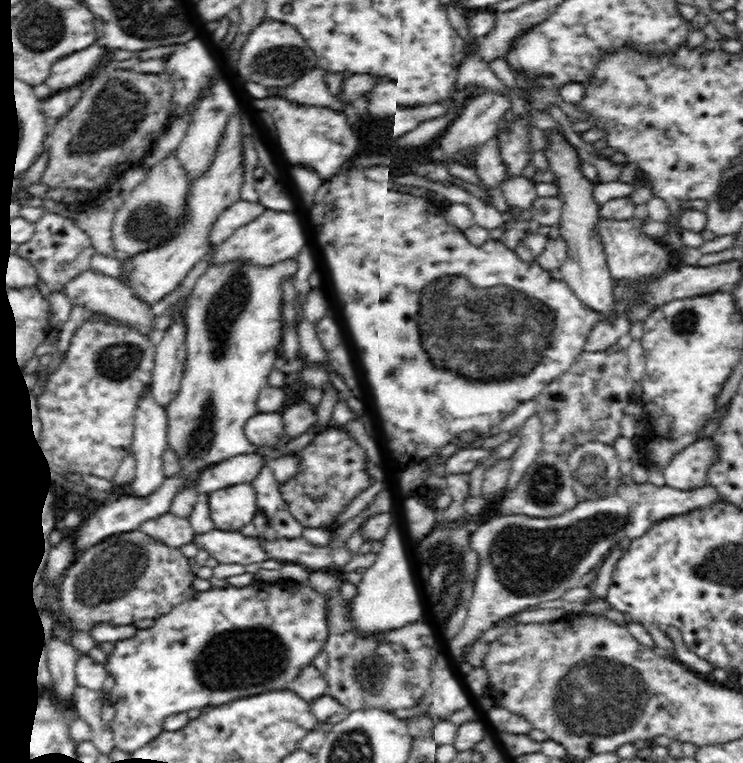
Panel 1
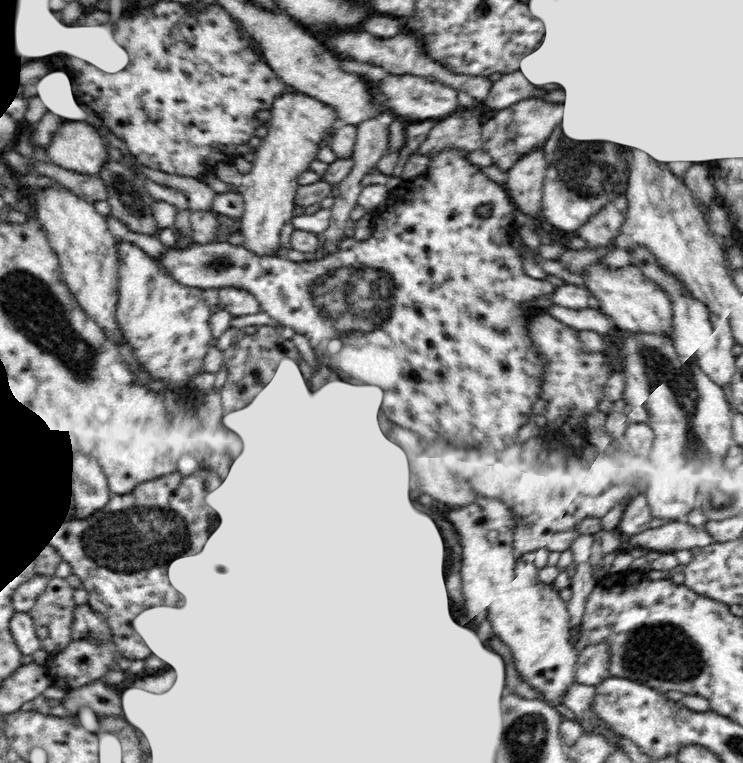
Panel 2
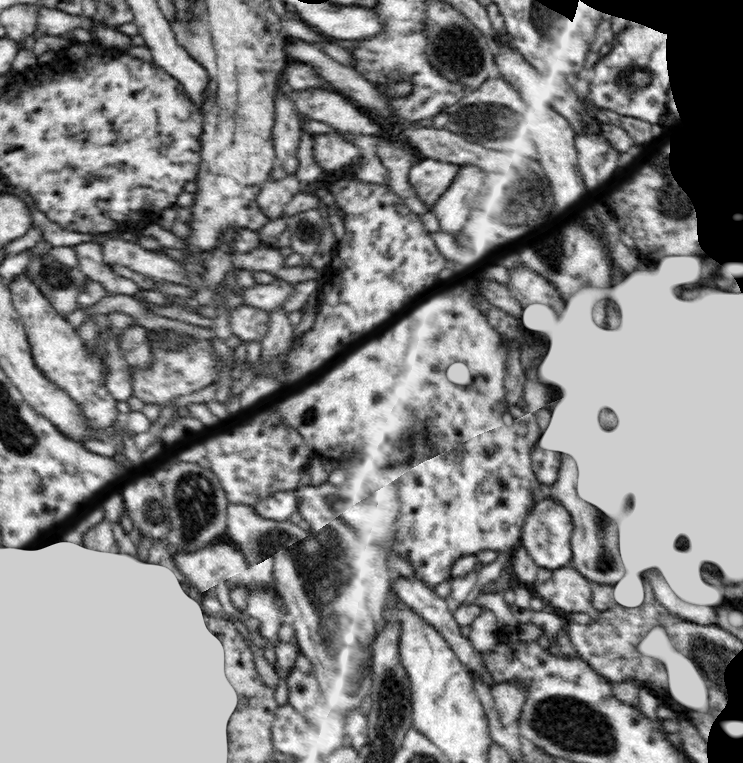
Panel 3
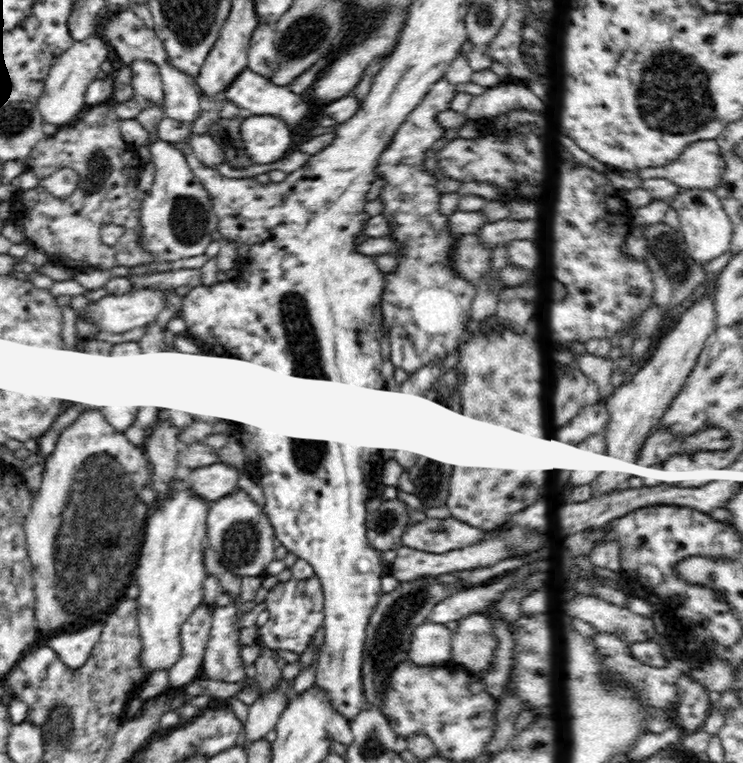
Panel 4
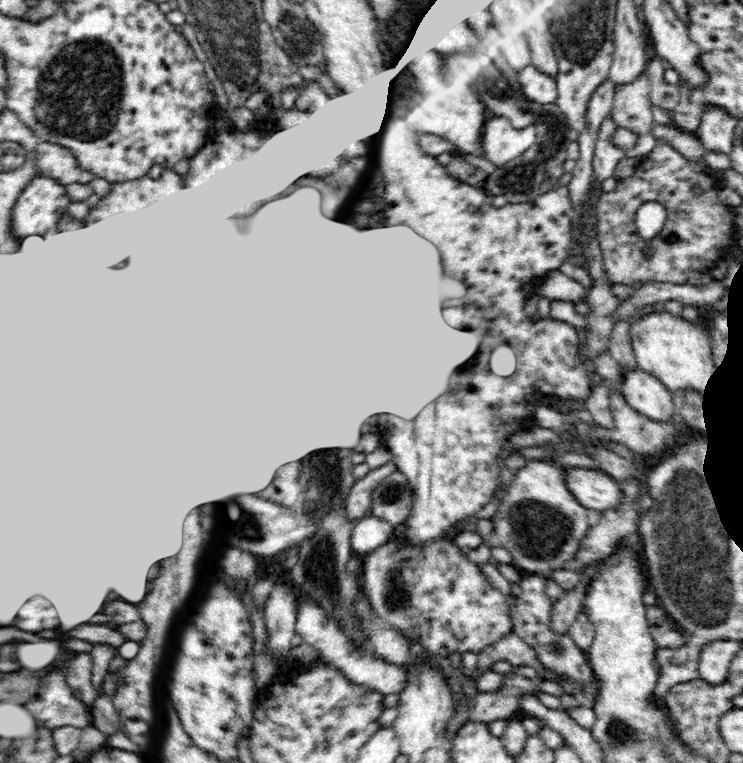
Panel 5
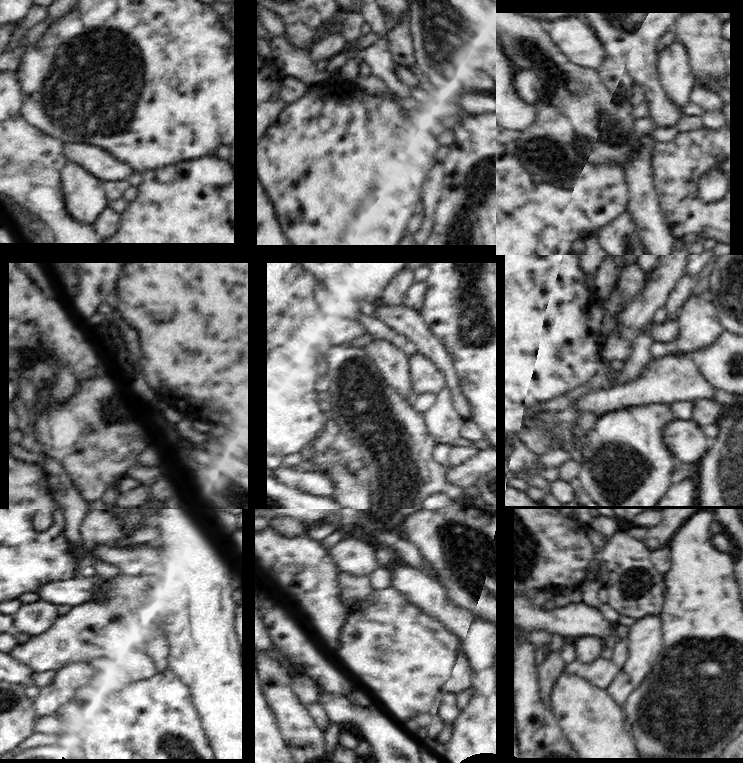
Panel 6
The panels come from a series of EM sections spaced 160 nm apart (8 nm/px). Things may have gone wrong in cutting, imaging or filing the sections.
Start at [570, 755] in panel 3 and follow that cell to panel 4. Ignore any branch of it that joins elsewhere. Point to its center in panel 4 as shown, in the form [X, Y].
[212, 732]

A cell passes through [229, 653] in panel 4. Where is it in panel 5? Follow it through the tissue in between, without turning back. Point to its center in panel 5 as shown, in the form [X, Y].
[564, 612]

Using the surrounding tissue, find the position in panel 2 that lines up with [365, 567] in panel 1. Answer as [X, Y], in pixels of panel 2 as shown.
[547, 577]

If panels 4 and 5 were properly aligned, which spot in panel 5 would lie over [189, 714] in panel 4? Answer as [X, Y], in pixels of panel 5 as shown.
[593, 719]

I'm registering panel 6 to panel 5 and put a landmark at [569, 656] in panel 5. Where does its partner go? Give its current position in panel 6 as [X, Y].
[649, 590]

